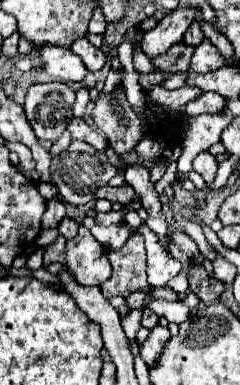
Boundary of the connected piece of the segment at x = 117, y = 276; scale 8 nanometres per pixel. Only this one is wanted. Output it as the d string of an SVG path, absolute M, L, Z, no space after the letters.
M132 234L122 250L108 252L112 276L102 284L104 298L128 296L136 290L148 288L146 276L146 248L140 234Z

